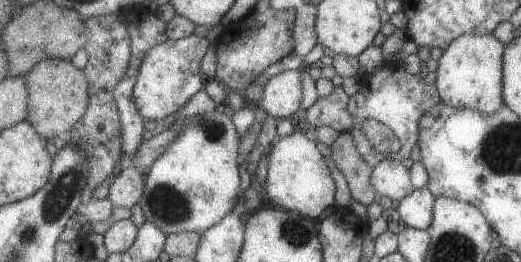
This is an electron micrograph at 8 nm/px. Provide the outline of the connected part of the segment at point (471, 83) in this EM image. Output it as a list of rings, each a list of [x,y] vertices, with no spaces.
[[[463,34],[449,44],[438,60],[436,87],[443,104],[495,114],[503,108],[503,55],[505,46],[493,35]]]

